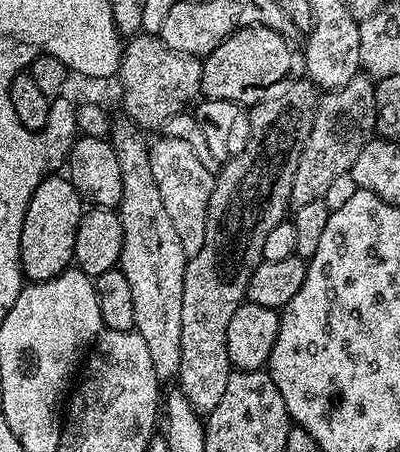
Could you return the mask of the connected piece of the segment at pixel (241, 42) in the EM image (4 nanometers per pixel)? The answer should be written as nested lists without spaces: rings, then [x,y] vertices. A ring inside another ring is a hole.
[[[264,26],[234,32],[212,54],[202,60],[202,91],[207,100],[223,100],[253,106],[284,94],[292,82],[306,76],[306,57],[301,47],[286,40],[276,30]]]

